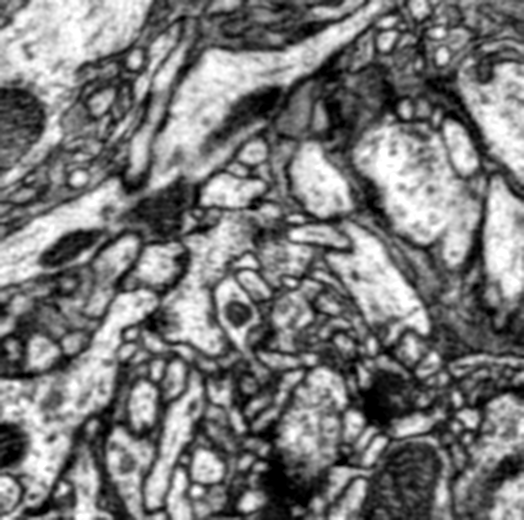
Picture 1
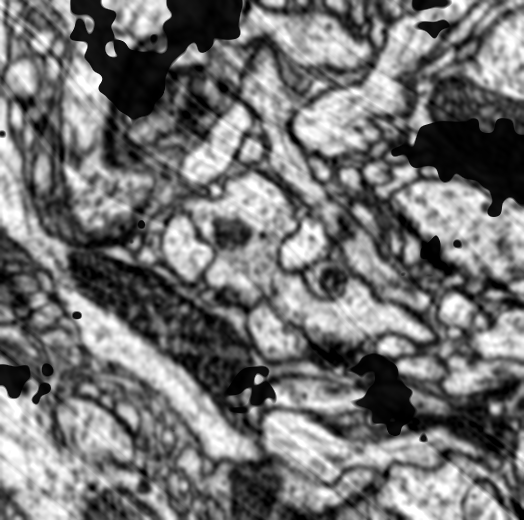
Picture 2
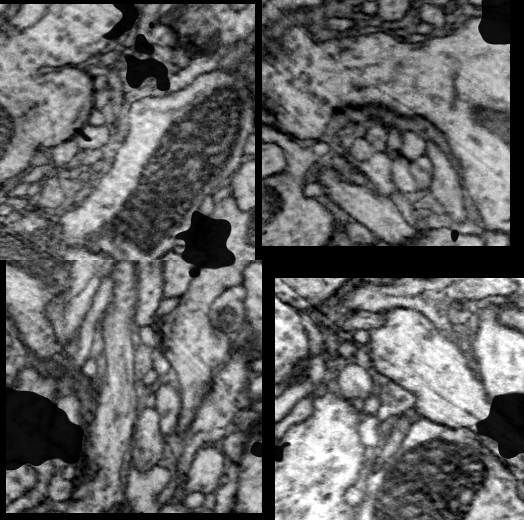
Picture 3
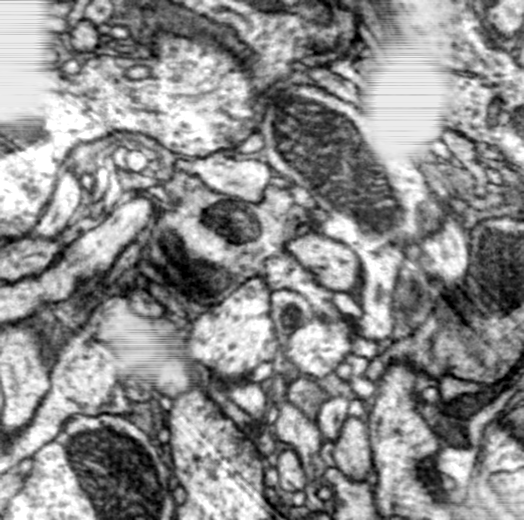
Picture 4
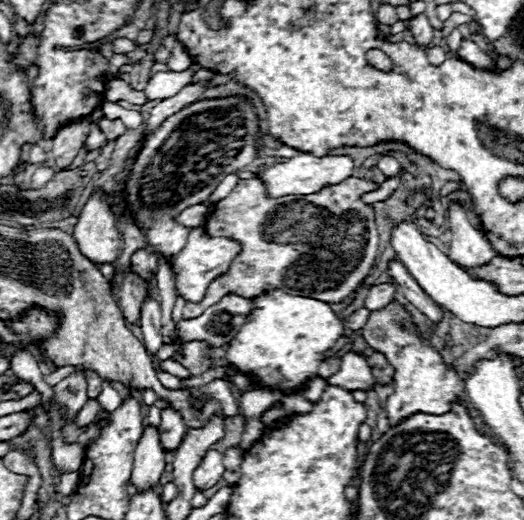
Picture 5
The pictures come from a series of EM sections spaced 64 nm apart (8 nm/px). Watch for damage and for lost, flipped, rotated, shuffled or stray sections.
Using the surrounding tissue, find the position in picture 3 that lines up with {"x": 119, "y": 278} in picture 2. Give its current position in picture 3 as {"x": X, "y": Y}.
{"x": 223, "y": 124}

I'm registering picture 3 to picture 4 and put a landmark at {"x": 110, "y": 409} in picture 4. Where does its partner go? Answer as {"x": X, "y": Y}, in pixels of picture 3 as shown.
{"x": 427, "y": 421}

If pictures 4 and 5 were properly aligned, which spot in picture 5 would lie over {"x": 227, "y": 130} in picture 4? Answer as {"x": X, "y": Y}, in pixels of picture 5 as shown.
{"x": 298, "y": 127}

